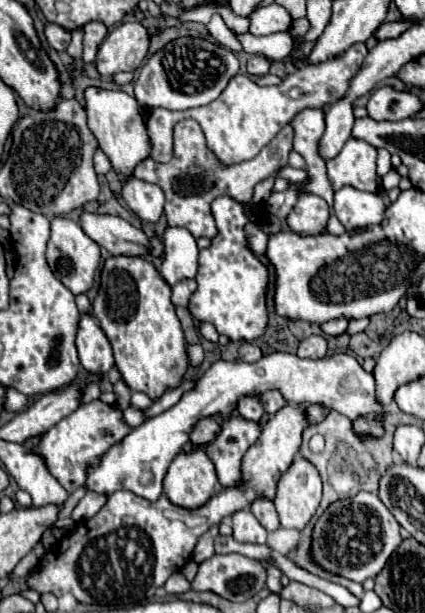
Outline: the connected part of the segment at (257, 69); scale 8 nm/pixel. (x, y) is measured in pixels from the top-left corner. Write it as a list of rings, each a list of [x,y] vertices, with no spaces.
[[[253,55],[253,57],[247,61],[247,73],[249,73],[249,75],[267,75],[267,73],[269,73],[269,65],[271,65],[271,61],[269,61],[267,57]]]

